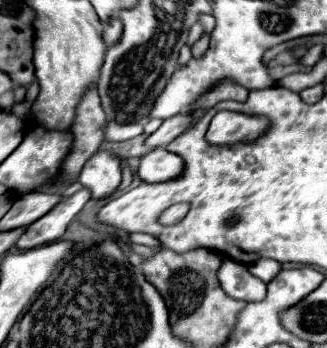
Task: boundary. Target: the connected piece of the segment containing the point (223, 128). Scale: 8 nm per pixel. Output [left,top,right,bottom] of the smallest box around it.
[205,112,269,146]

